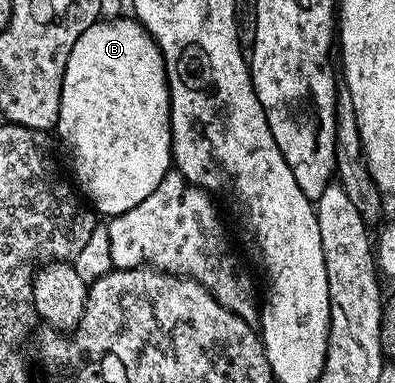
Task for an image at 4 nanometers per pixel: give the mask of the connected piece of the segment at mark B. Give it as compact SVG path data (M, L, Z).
M119 16L94 22L92 28L88 28L88 32L84 32L84 36L80 36L80 40L76 40L76 44L72 44L72 56L68 56L68 64L64 68L64 84L60 92L60 116L58 117L56 134L62 137L63 144L70 149L70 154L74 157L75 179L73 178L73 181L76 183L77 189L84 195L85 201L99 215L106 214L107 219L128 212L128 208L136 208L136 204L140 204L140 200L146 199L147 196L152 196L152 192L156 192L160 180L164 180L164 176L171 173L170 89L166 79L166 65L162 59L160 48L154 42L154 37L133 17Z

